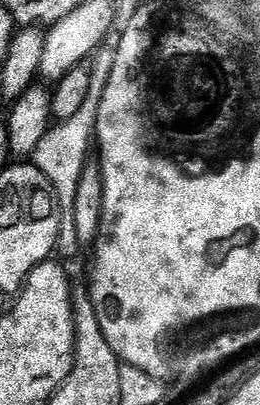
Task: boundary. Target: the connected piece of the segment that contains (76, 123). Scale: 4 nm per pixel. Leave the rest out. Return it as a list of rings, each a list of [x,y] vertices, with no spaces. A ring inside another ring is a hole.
[[[104,45],[95,51],[90,60],[91,69],[89,95],[81,105],[80,111],[73,117],[60,120],[48,129],[45,137],[41,137],[37,149],[33,156],[33,165],[53,185],[55,196],[59,202],[59,232],[55,242],[55,251],[63,254],[64,260],[75,259],[81,250],[81,244],[78,241],[77,229],[74,228],[74,201],[77,196],[77,185],[81,179],[82,169],[89,160],[90,149],[93,149],[93,140],[96,138],[95,125],[99,116],[100,101],[104,97],[104,91],[107,88],[109,77],[113,71],[113,61],[115,60],[115,50],[112,46]]]

